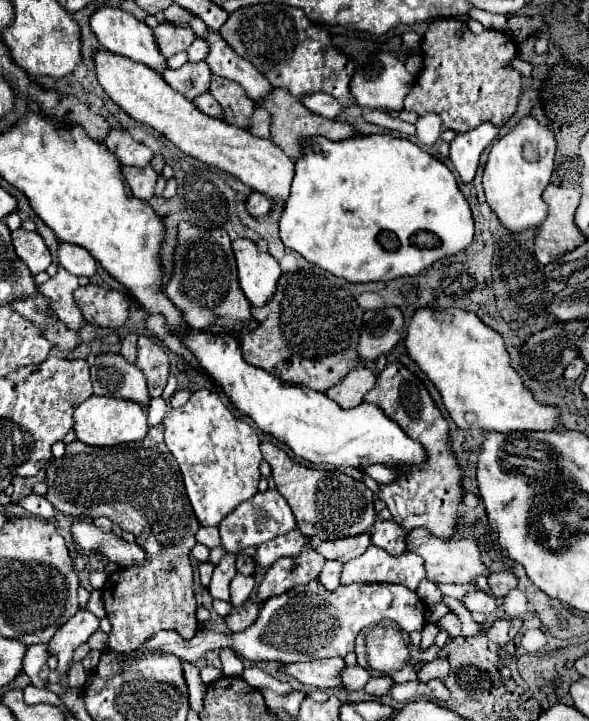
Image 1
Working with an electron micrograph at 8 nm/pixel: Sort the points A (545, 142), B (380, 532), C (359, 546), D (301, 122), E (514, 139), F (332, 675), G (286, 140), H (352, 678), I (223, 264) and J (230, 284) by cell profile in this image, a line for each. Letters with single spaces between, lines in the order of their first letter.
A E
B
C
D G
F
H
I J

